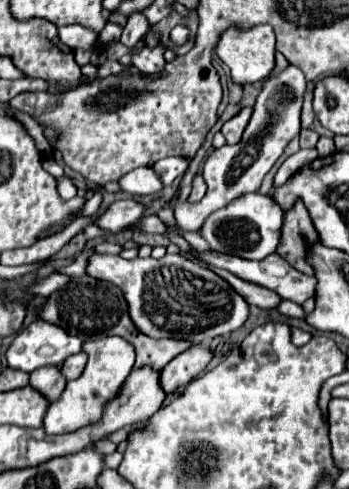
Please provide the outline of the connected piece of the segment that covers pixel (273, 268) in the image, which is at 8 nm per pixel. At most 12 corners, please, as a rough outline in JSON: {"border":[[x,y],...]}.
{"border":[[218,252],[198,260],[258,282],[280,298],[304,304],[316,278],[294,270],[278,254],[244,260]]}

